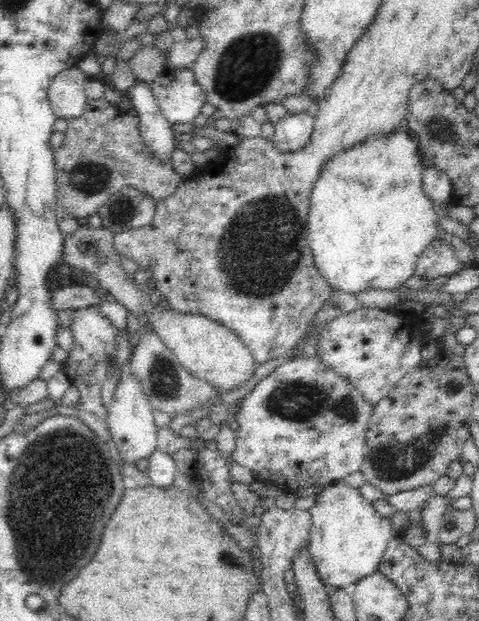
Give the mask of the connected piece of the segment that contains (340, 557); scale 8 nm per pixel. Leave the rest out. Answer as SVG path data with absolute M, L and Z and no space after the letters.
M332 481L325 485L320 493L315 494L316 504L309 508L311 526L308 531L308 546L318 575L330 589L352 588L357 580L371 576L378 571L381 556L385 555L389 539L396 535L391 528L390 519L379 515L372 503L363 499L359 488L353 488L341 481Z

